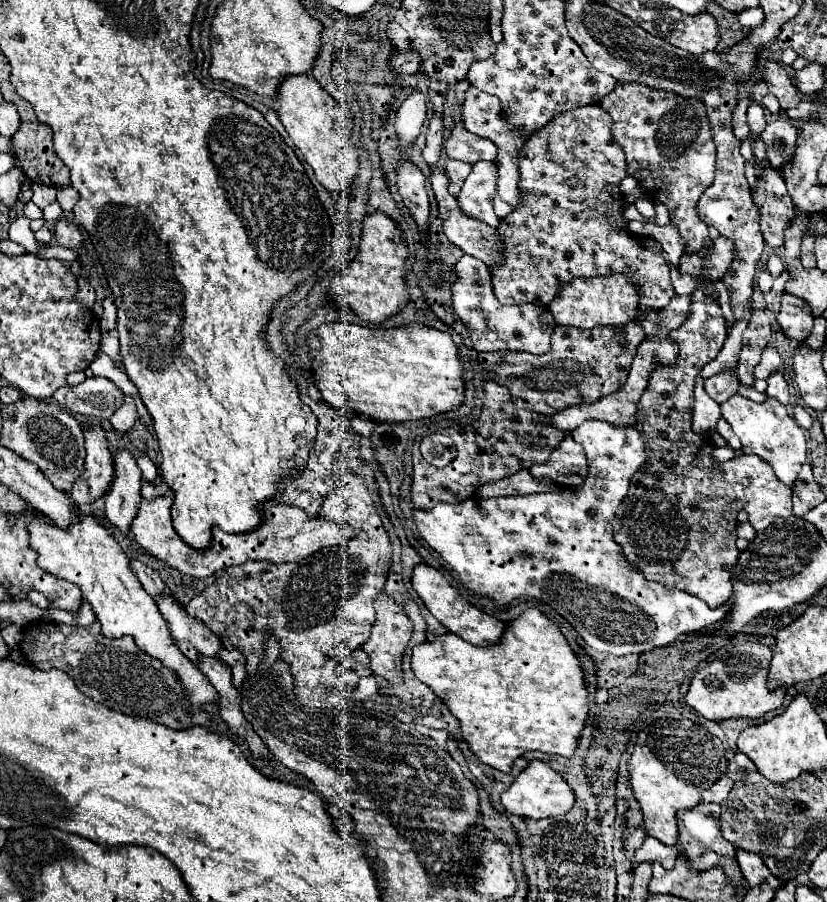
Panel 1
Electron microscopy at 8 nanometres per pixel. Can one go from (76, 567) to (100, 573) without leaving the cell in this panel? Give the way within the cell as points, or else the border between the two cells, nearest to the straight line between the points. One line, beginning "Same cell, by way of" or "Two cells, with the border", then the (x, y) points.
Same cell, by way of (89, 564)

